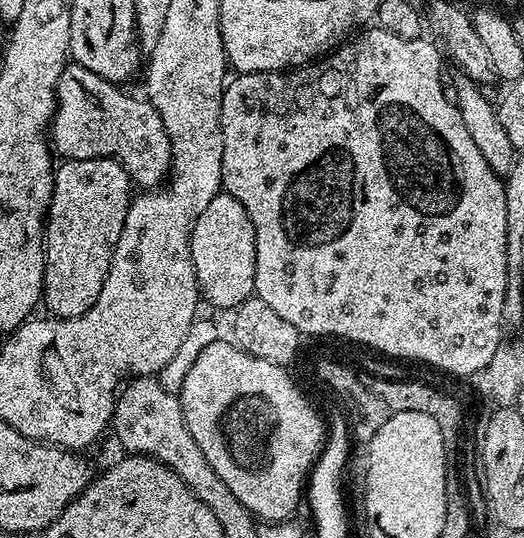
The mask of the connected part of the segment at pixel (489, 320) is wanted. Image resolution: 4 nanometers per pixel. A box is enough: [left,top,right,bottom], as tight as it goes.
[220,27,508,379]

